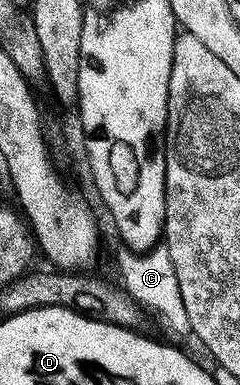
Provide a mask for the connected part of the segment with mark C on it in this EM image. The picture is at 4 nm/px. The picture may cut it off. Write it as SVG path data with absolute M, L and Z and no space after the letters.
M161 243L147 253L136 253L133 249L120 247L116 253L116 265L124 280L122 289L128 293L141 310L153 313L164 324L172 337L189 336L192 333L190 319L186 315L186 303L182 303L182 291L178 288L178 275L174 275L174 263L170 260L167 244Z

